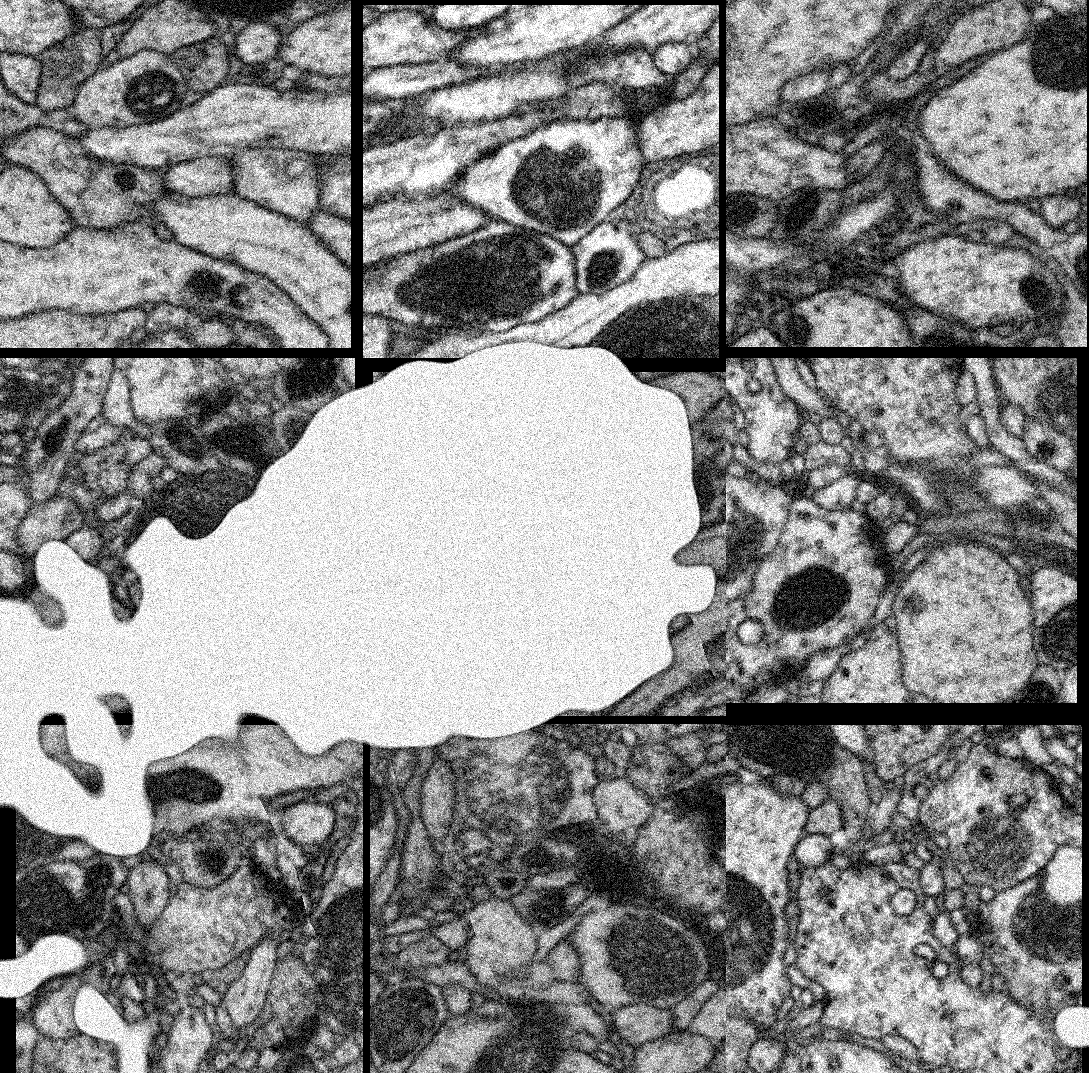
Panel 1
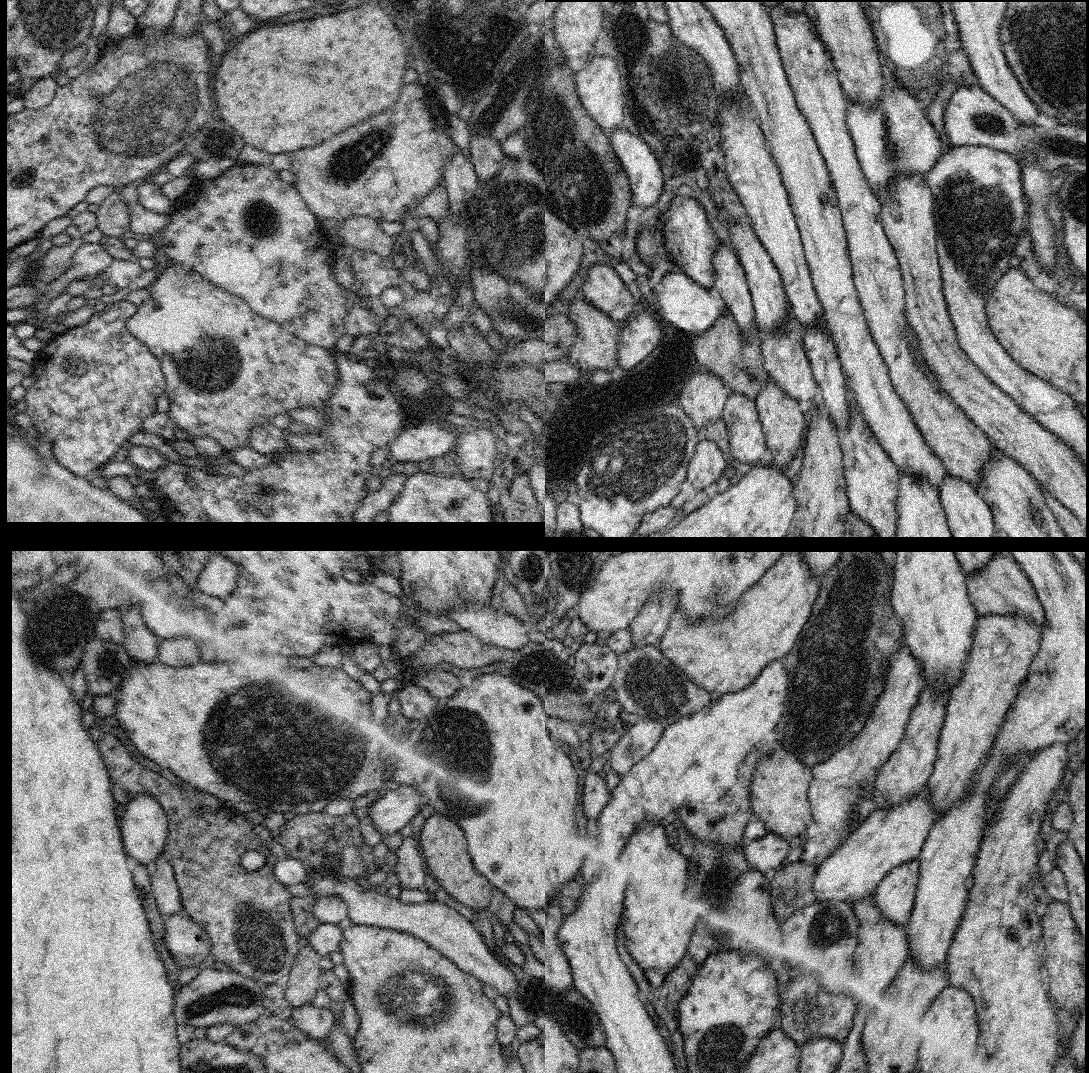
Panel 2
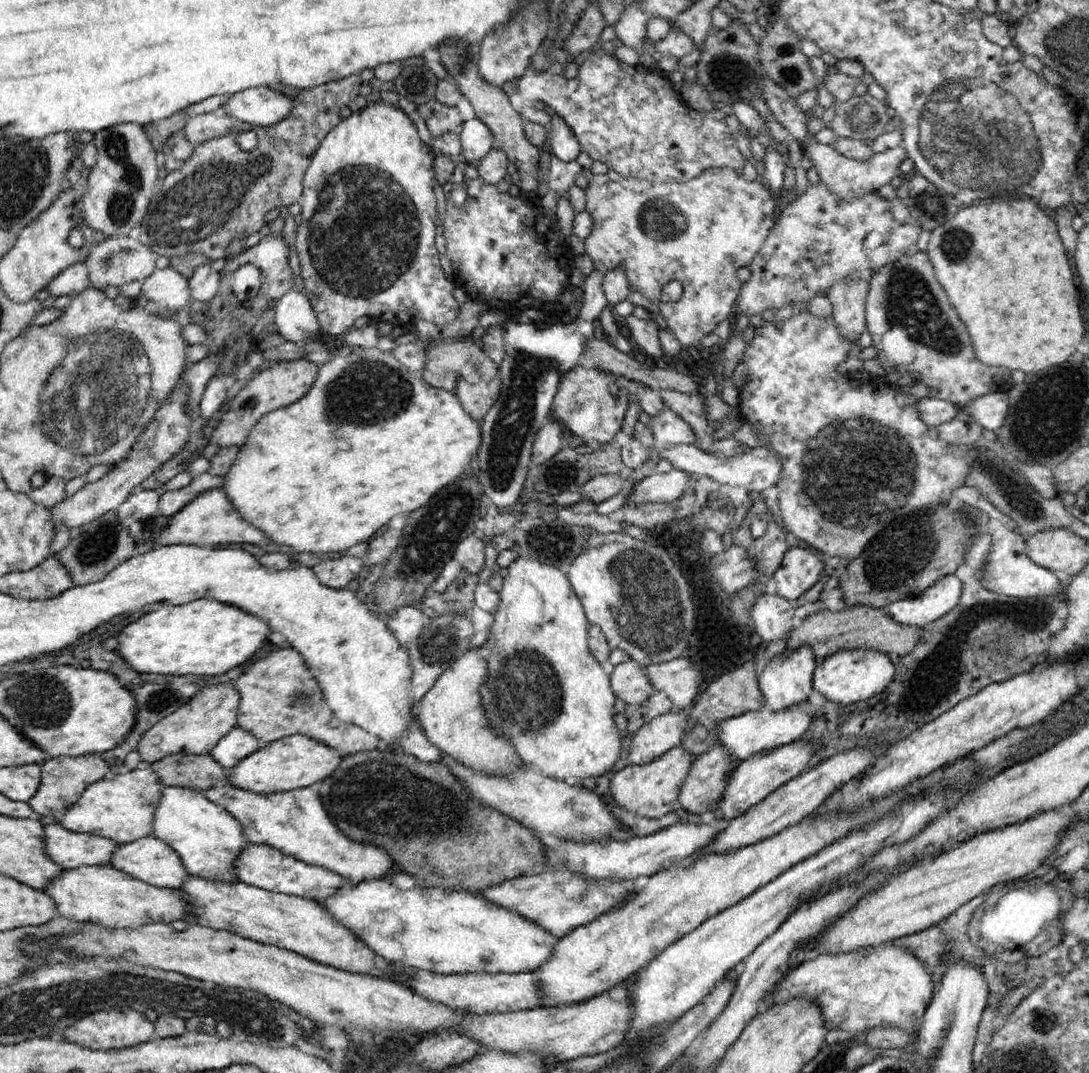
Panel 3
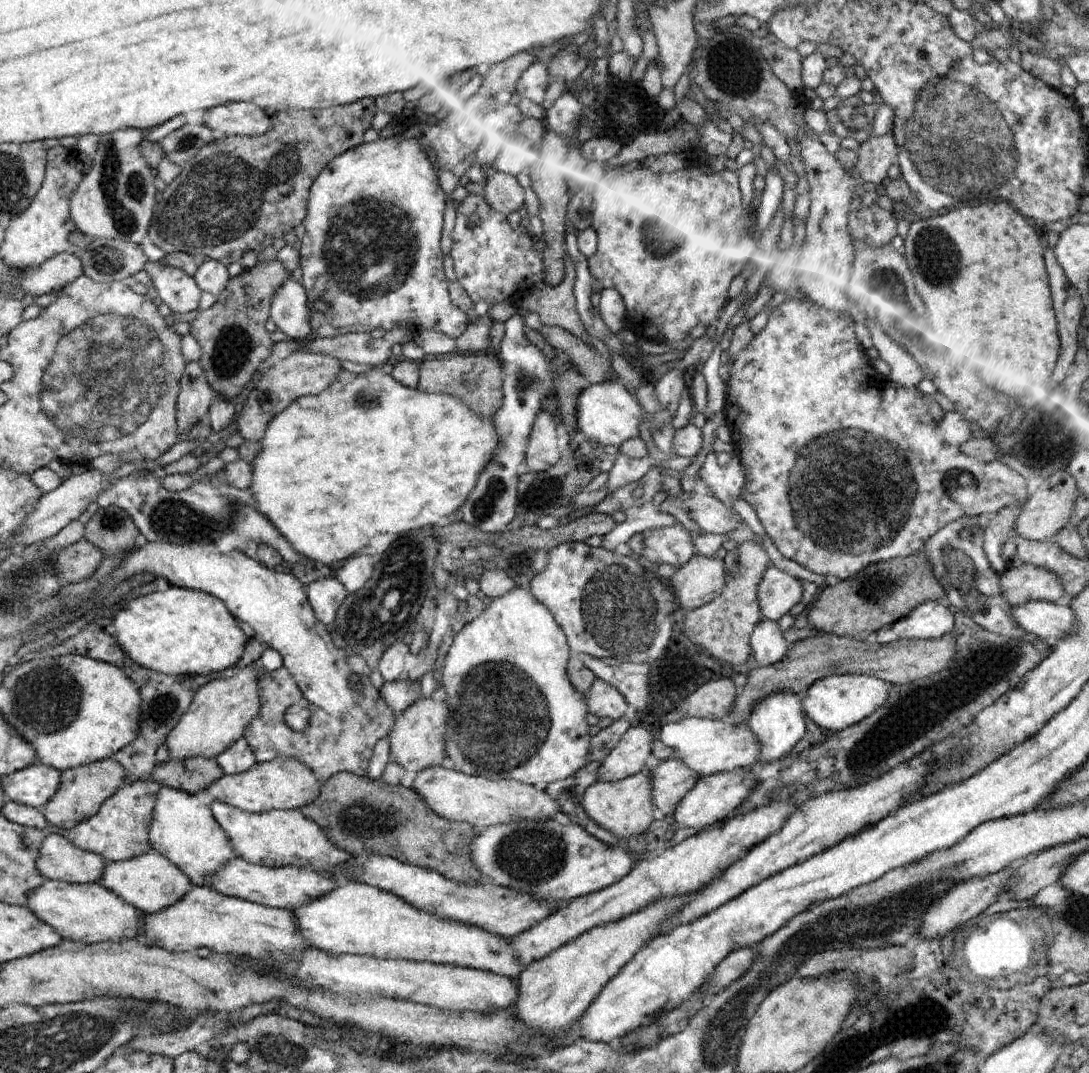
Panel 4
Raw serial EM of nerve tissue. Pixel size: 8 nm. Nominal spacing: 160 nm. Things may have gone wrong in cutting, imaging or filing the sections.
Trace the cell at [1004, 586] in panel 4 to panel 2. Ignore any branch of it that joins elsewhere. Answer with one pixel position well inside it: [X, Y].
[577, 21]

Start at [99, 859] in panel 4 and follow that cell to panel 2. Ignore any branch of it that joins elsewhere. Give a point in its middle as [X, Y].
[882, 951]

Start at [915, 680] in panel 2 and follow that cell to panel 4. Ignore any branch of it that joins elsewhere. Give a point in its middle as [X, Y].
[280, 838]

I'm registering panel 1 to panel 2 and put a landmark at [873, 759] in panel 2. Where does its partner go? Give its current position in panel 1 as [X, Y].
[331, 142]

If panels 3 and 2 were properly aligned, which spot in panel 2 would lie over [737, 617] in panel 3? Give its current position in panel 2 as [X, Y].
[654, 371]

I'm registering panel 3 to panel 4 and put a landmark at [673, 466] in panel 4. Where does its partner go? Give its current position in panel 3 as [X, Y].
[678, 455]

